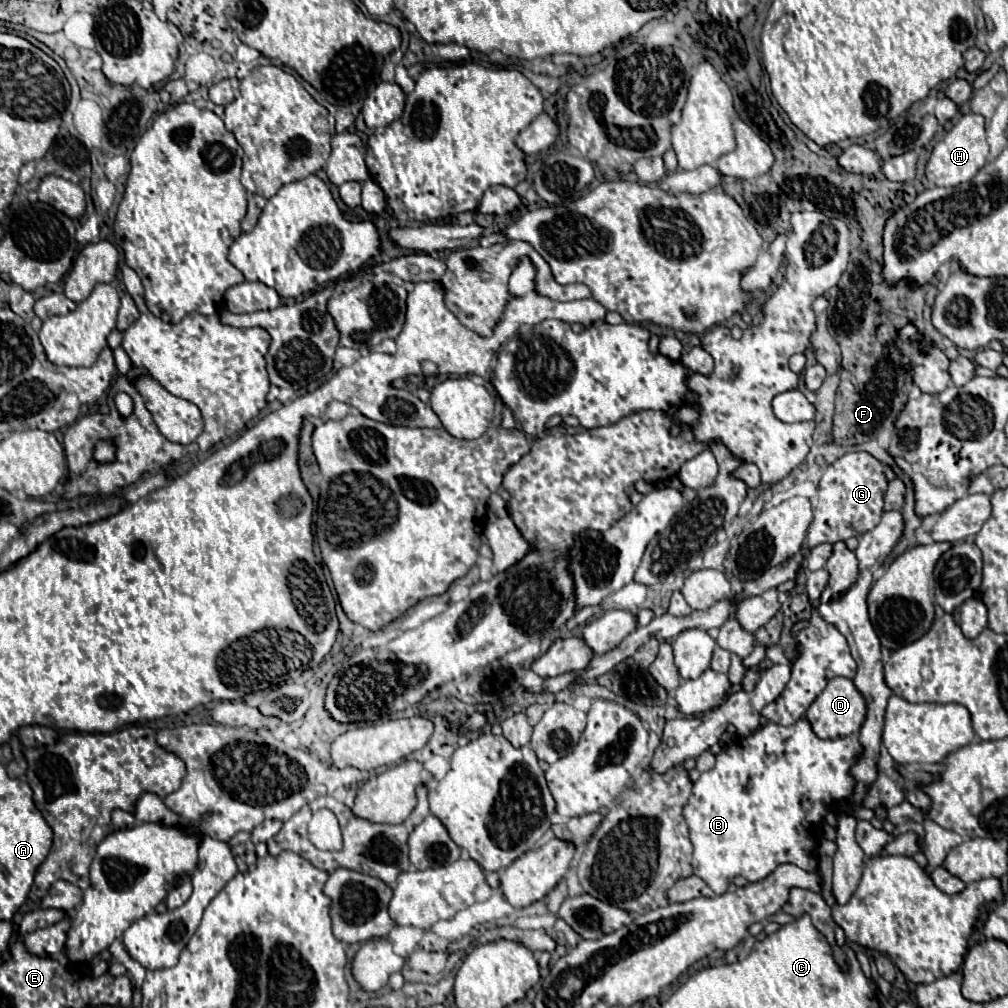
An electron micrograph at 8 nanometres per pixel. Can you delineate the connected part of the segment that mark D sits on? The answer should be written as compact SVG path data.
M832 678L824 692L812 702L812 706L806 712L806 718L818 738L838 738L838 736L850 736L856 734L864 722L866 716L866 704L862 694L856 690L854 682L850 678Z

